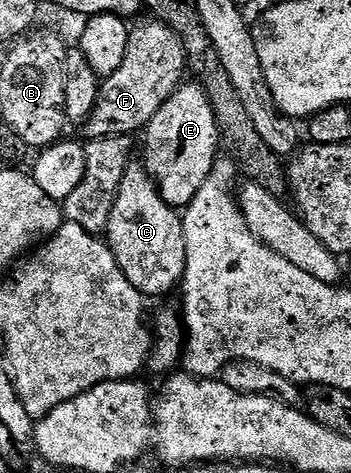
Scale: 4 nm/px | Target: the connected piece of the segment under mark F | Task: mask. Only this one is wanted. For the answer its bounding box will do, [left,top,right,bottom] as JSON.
[86,31,188,140]

